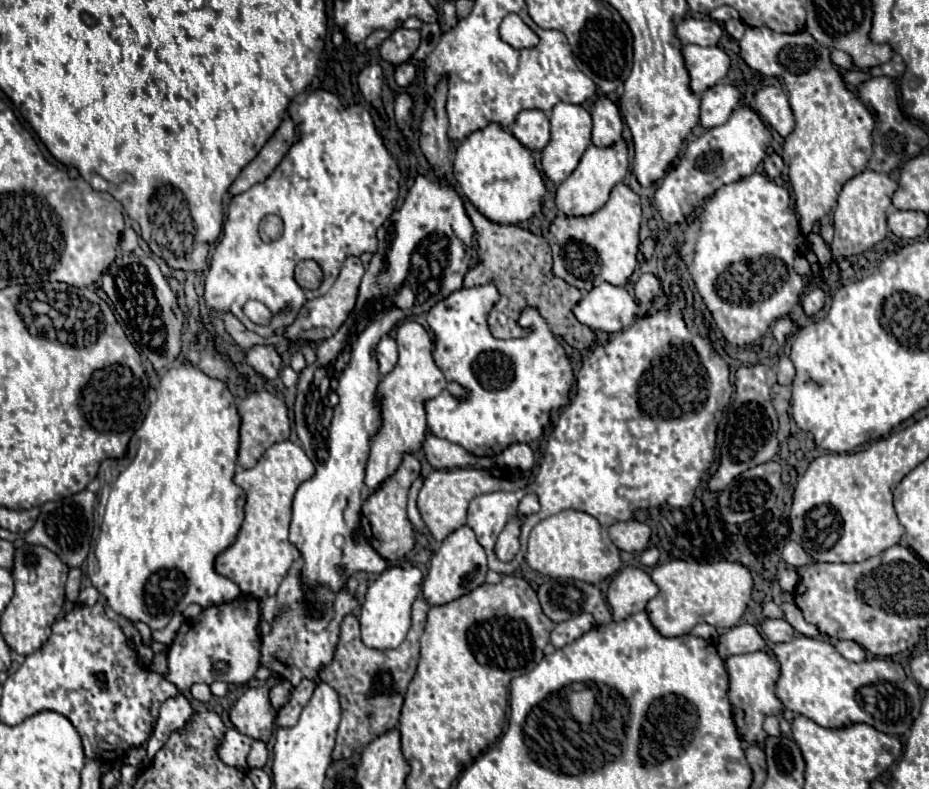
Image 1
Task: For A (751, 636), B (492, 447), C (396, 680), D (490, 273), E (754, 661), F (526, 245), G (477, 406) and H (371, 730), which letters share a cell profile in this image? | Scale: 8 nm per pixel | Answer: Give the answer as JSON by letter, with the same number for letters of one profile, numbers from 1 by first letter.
{"A":1,"B":2,"C":3,"D":4,"E":5,"F":4,"G":2,"H":3}

